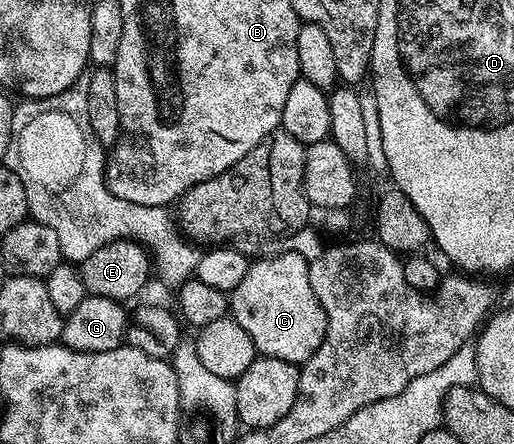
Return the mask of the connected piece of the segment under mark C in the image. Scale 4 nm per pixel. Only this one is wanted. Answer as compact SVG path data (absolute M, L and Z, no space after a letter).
M291 251L277 257L264 257L261 261L253 260L246 271L246 279L242 279L230 294L230 315L244 328L246 335L254 339L257 354L289 361L297 367L322 347L322 339L326 335L326 311L322 311L322 303L318 303L318 295L314 295L314 287L310 287L308 262L302 255Z

